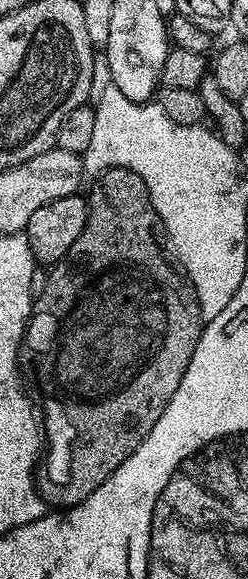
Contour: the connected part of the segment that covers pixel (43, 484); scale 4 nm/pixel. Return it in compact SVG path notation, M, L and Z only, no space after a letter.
M111 168L102 172L95 180L96 188L93 189L92 195L87 196L88 216L86 217L86 225L82 229L82 233L78 237L78 241L74 241L74 245L70 245L70 249L64 254L64 258L51 268L52 271L48 275L48 280L44 283L44 288L39 288L38 294L35 296L32 304L32 318L28 320L28 325L24 329L24 341L20 344L19 366L22 368L23 374L28 375L28 379L32 382L32 387L36 390L35 398L38 400L38 411L42 416L42 435L46 440L46 446L42 451L42 458L39 460L36 469L36 489L40 493L41 499L52 509L67 509L78 505L82 501L86 501L86 497L90 497L90 493L94 493L94 489L98 489L98 485L102 485L106 481L106 477L110 477L110 473L114 473L114 469L118 469L118 465L122 465L122 461L126 461L126 457L130 457L130 453L134 453L138 449L138 445L142 445L142 441L146 441L146 437L150 433L150 429L154 429L154 425L158 422L158 417L162 417L162 413L166 409L166 405L170 405L170 397L174 397L178 385L182 385L182 377L186 373L186 369L190 365L190 357L194 357L194 349L200 340L202 330L202 320L200 317L200 302L196 296L196 290L192 288L192 282L188 280L188 274L184 272L184 266L180 264L179 258L172 245L168 241L168 234L162 225L162 221L158 217L158 213L154 209L154 205L150 201L150 193L146 189L146 181L142 181L142 177L138 177L138 173L134 173L126 168Z

